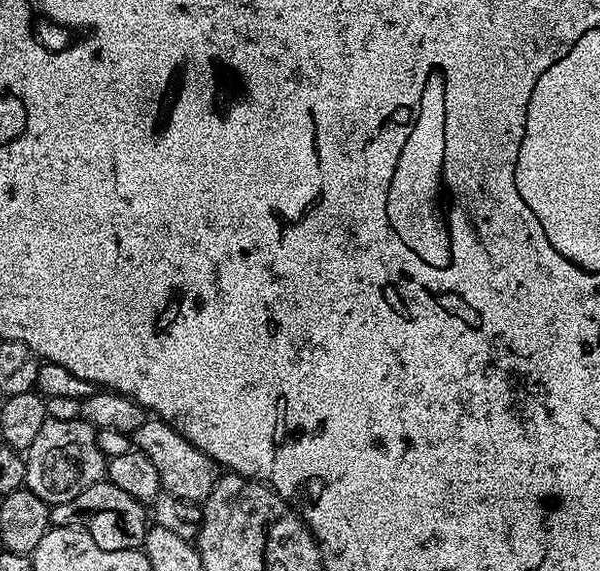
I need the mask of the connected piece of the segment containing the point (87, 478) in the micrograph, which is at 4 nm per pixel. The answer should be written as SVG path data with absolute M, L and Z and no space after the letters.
M49 418L40 427L36 439L24 450L26 462L25 488L30 490L48 506L68 503L80 495L80 491L88 491L88 487L106 477L108 458L97 446L97 432L94 426L84 420L60 422Z

